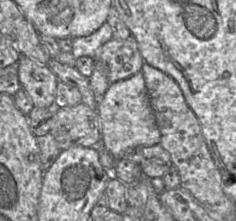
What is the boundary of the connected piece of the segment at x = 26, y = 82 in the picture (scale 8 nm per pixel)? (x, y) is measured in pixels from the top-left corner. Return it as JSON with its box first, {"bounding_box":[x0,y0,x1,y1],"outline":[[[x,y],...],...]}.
{"bounding_box":[18,56,58,107],"outline":[[[21,56],[18,63],[18,77],[35,107],[55,106],[58,78],[48,65],[42,65],[27,56]]]}

